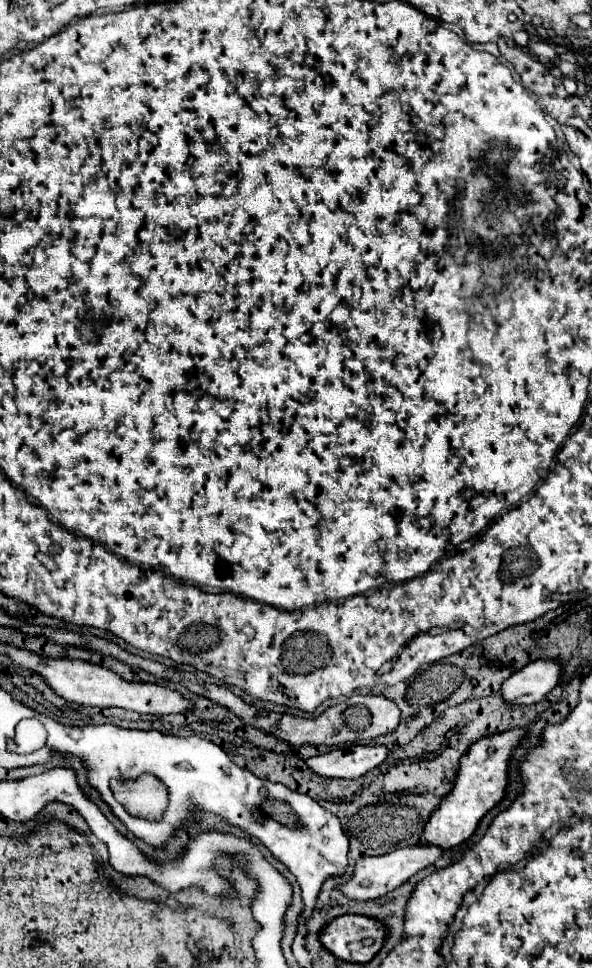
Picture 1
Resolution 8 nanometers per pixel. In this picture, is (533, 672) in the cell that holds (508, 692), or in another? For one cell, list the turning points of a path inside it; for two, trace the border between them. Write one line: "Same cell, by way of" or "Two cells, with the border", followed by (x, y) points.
Same cell, by way of (524, 687)

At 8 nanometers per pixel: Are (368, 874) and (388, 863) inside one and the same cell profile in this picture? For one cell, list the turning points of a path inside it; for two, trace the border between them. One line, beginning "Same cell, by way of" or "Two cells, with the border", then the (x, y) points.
Same cell, by way of (376, 866)

